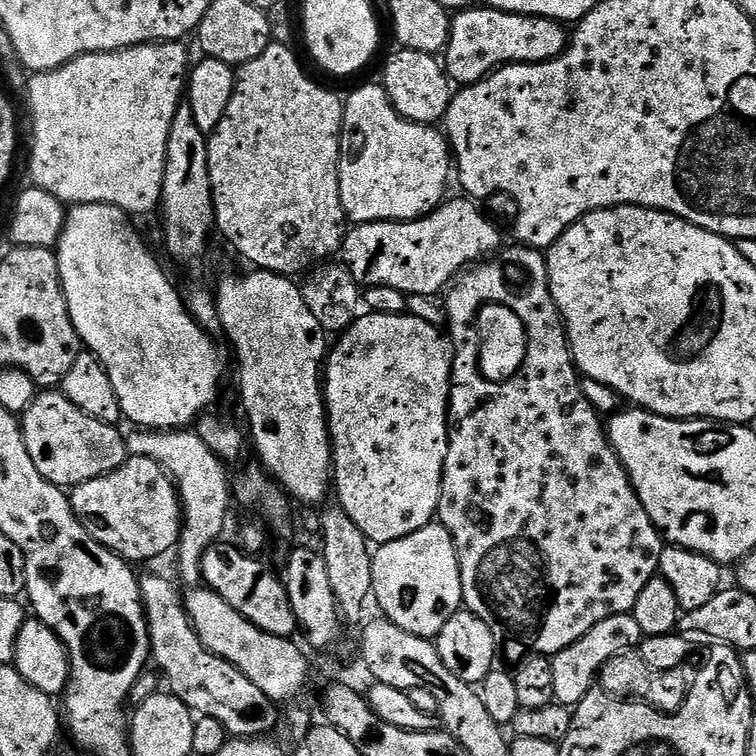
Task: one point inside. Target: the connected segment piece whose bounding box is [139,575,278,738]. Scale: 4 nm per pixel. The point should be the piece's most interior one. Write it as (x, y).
(207, 685)

